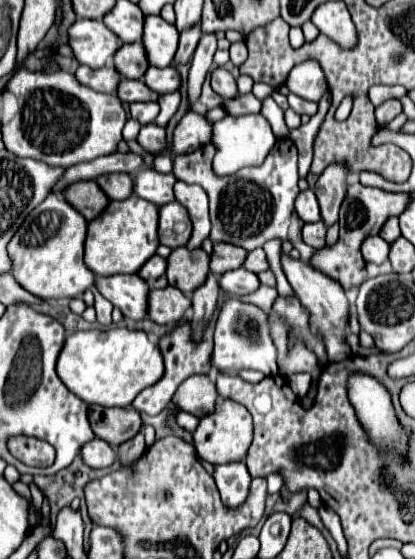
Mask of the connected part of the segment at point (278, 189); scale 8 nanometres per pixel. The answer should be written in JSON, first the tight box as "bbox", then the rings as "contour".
{"bbox":[173,139,299,251],"contour":[[[279,139],[269,151],[261,167],[245,167],[231,177],[215,177],[211,169],[213,145],[207,143],[201,149],[185,155],[177,155],[173,161],[173,175],[185,183],[201,185],[211,201],[211,241],[235,243],[247,251],[263,247],[269,239],[289,239],[289,227],[295,215],[295,199],[299,195],[297,175],[297,147],[291,139]]]}

